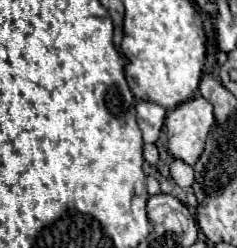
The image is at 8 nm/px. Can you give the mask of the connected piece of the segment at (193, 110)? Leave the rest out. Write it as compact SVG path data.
M196 96L166 116L168 152L174 158L194 166L204 150L204 140L214 124L212 104L202 96Z

